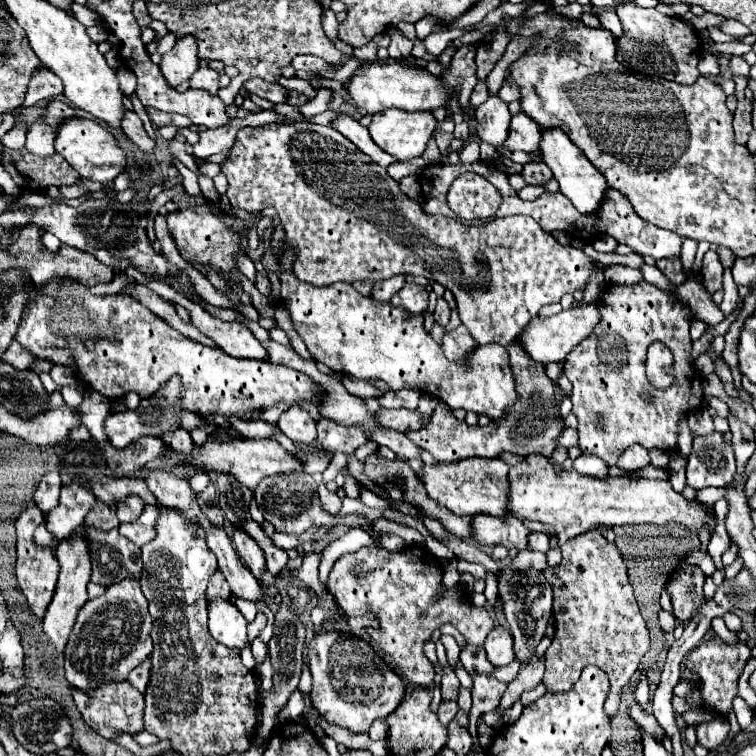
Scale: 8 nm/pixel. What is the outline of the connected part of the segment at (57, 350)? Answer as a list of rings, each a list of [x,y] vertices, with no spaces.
[[[58,274],[40,292],[32,280],[28,280],[26,290],[28,304],[24,306],[16,340],[34,360],[72,368],[80,382],[108,400],[120,400],[128,392],[136,392],[142,400],[152,398],[172,376],[180,376],[184,400],[180,408],[200,416],[234,414],[250,418],[258,416],[262,408],[280,402],[294,406],[300,400],[310,400],[318,406],[318,396],[314,394],[318,386],[308,376],[264,360],[238,360],[220,348],[202,346],[170,328],[128,294],[96,296],[76,278]]]

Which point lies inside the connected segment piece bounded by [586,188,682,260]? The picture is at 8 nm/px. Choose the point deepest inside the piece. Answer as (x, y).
(617, 217)

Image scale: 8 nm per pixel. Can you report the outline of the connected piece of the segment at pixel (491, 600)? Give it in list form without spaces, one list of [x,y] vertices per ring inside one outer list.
[[[490,572],[488,578],[486,578],[486,590],[484,590],[484,596],[486,596],[486,602],[494,608],[496,602],[498,602],[498,582],[496,582],[496,576]]]

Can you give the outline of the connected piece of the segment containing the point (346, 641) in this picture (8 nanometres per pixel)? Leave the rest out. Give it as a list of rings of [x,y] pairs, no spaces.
[[[338,630],[316,632],[308,646],[308,668],[312,672],[312,706],[330,724],[348,728],[356,734],[368,732],[374,720],[386,718],[402,702],[406,682],[376,654],[362,638]]]

